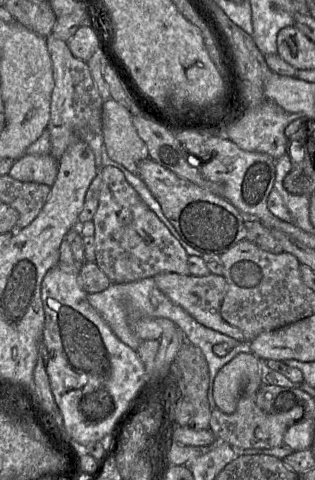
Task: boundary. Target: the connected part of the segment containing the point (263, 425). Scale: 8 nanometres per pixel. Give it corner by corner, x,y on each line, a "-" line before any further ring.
242,394
234,413
225,414
219,408
212,410
209,427
217,441
228,443
233,448
271,449
284,445
284,434
289,426
262,411
256,404
256,394

